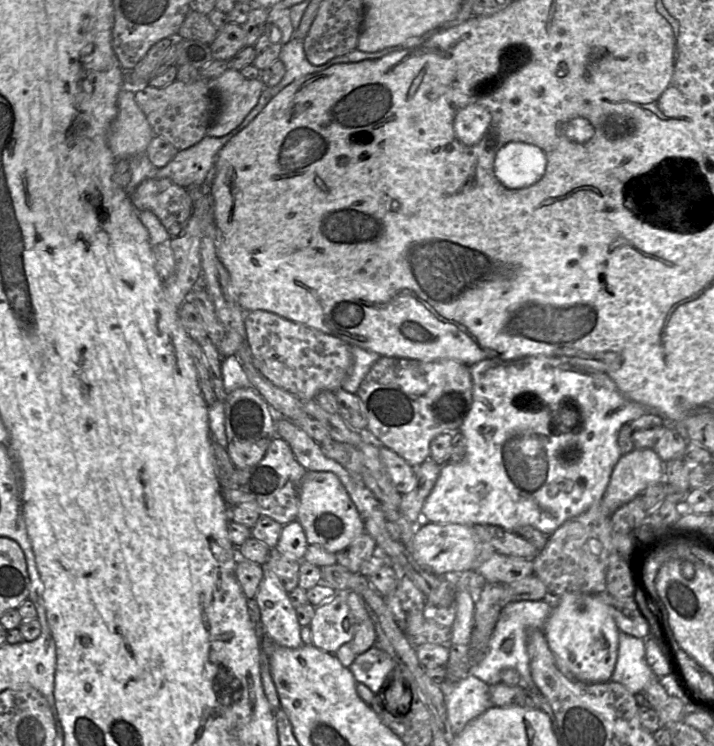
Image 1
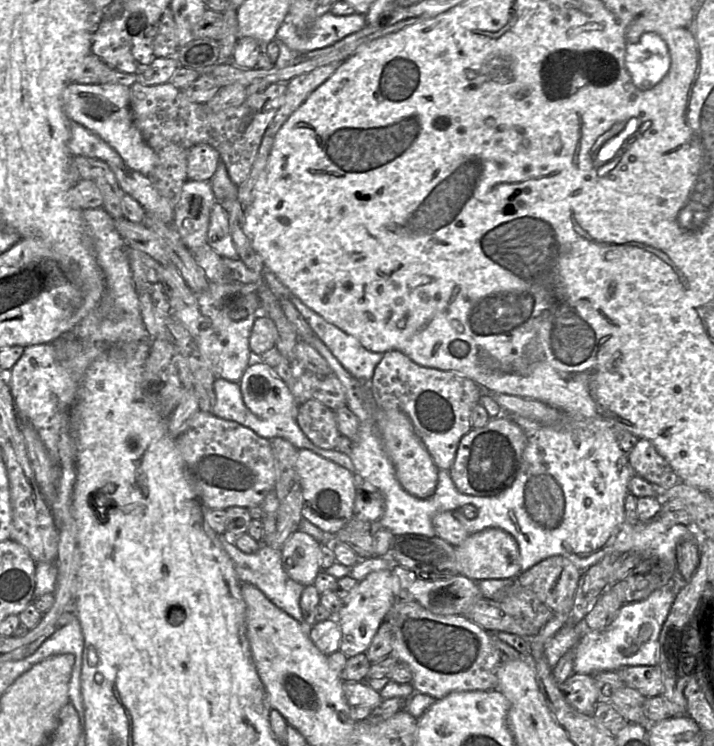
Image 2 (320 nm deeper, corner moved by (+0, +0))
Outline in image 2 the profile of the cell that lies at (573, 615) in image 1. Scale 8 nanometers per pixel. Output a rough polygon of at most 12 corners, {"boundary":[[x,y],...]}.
{"boundary":[[572,673],[560,687],[576,711],[593,714],[592,675]]}

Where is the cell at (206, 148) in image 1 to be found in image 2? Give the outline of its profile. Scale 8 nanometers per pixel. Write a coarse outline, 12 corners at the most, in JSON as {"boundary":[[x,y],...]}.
{"boundary":[[74,121],[72,155],[97,158],[108,166],[124,164],[108,143]]}

